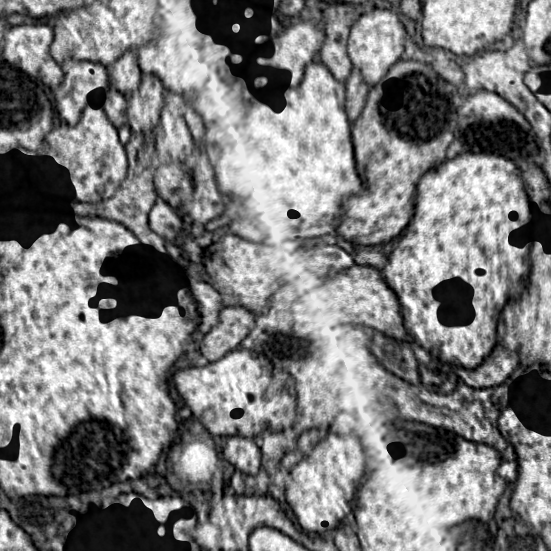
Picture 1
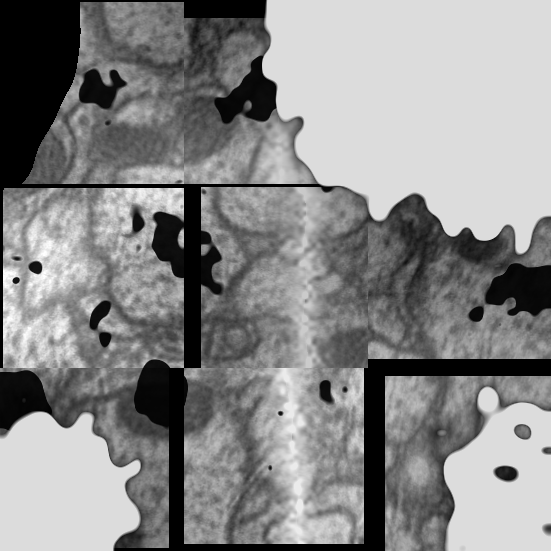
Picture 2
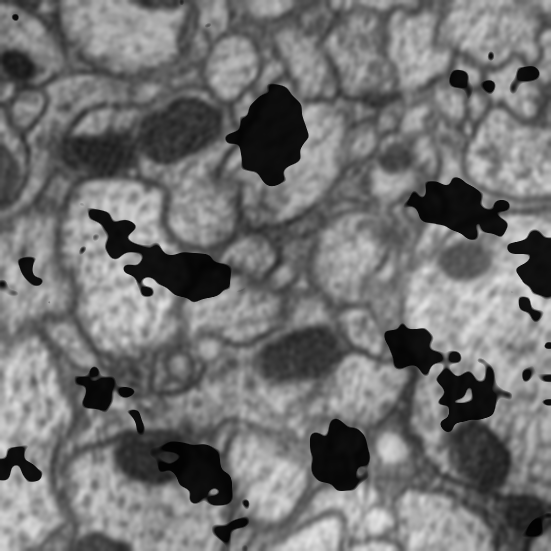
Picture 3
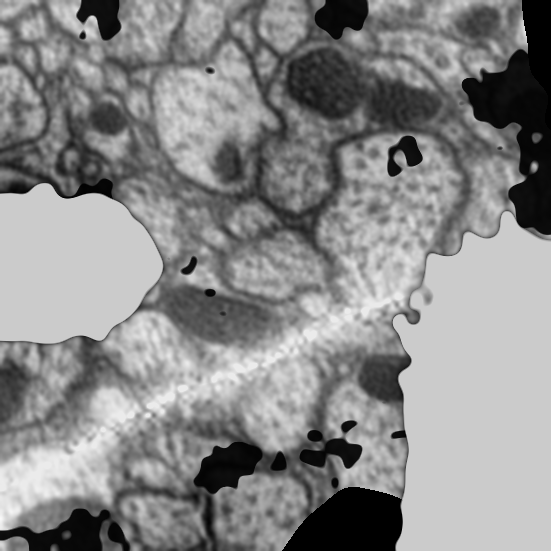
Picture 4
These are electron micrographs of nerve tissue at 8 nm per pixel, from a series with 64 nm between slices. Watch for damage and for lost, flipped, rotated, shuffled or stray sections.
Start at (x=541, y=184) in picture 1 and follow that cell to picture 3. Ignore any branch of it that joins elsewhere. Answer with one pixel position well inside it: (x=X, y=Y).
(x=59, y=187)

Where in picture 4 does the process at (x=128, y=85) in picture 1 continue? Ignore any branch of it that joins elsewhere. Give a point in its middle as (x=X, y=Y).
(x=35, y=27)

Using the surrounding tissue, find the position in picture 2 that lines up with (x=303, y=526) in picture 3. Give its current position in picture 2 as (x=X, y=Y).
(x=312, y=514)

